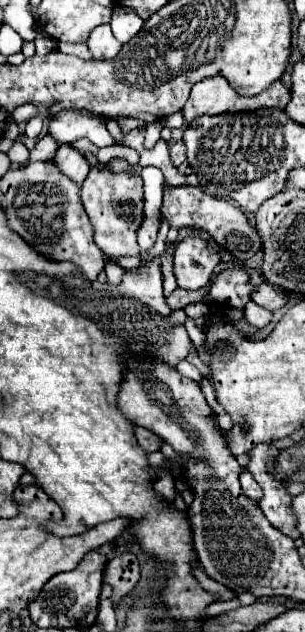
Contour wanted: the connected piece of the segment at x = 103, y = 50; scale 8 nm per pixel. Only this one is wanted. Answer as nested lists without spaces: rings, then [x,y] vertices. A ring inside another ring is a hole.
[[[103,24],[93,30],[93,34],[87,40],[87,46],[95,56],[95,60],[113,60],[119,54],[123,44],[117,42],[117,38],[111,32],[111,26]]]

